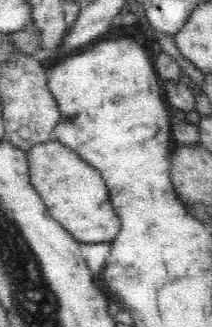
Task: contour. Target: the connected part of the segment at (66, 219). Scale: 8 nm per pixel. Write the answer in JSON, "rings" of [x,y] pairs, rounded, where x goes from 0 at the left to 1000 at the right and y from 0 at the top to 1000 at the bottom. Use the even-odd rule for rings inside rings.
{"rings":[[[241,428],[170,440],[127,465],[127,502],[151,569],[165,575],[241,664],[368,740],[453,746],[524,740],[566,703],[519,593],[472,526],[283,434]]]}

